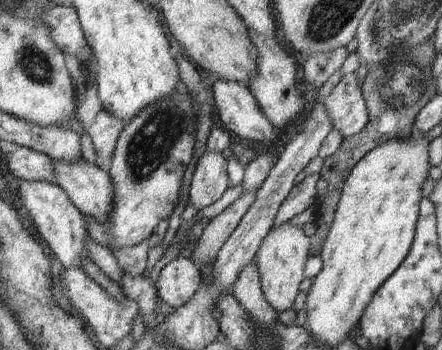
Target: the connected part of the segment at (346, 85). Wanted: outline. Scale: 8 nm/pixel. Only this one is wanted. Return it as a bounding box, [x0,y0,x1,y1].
[320,73,369,136]

